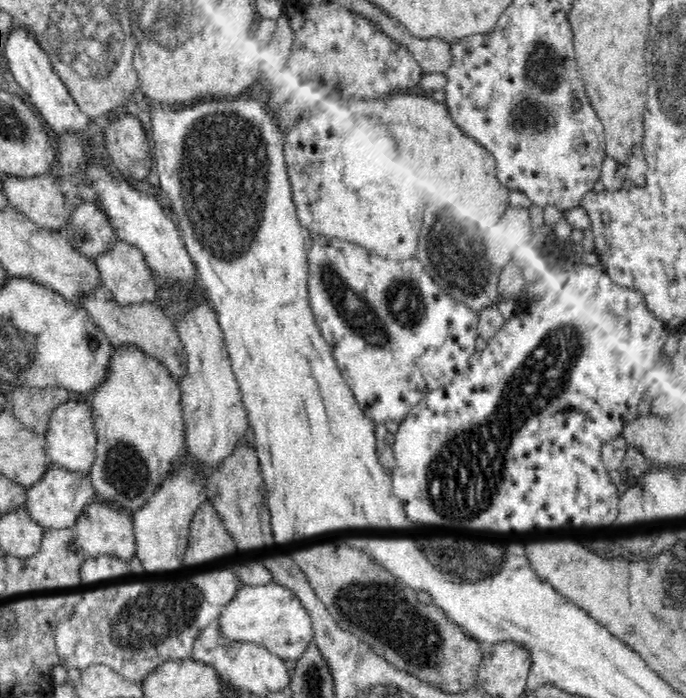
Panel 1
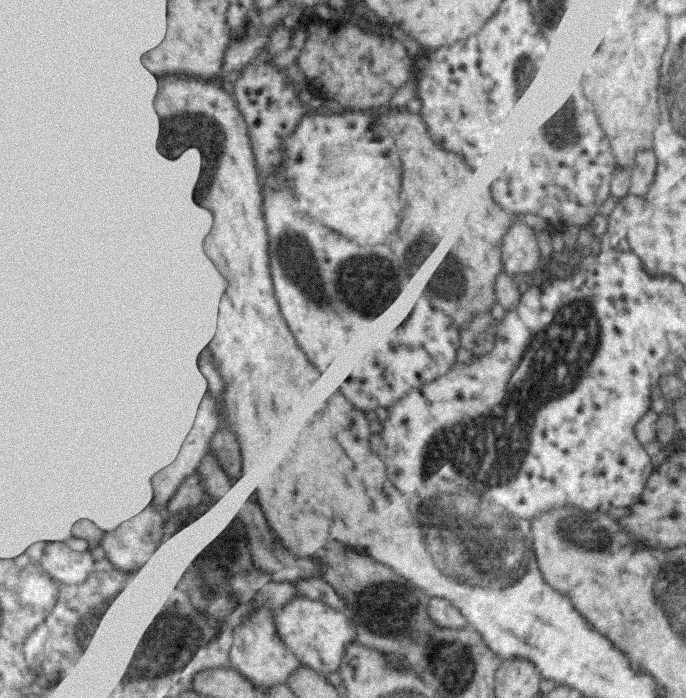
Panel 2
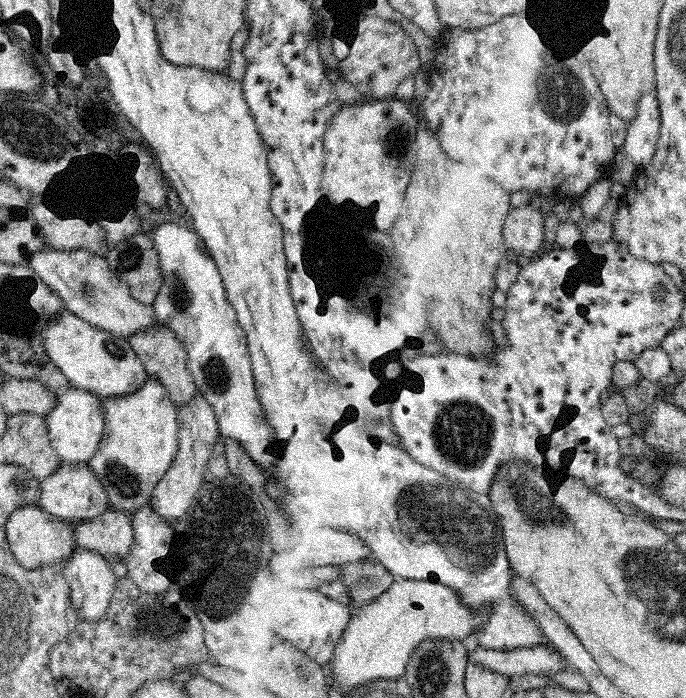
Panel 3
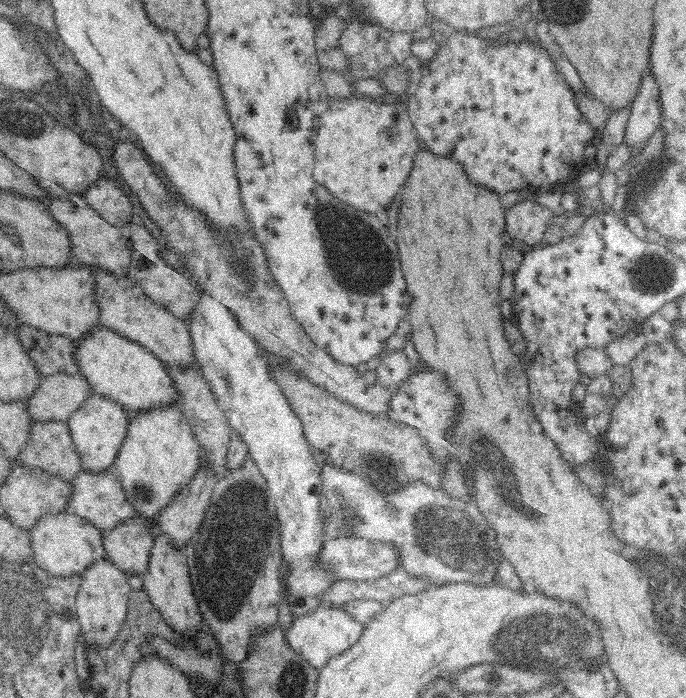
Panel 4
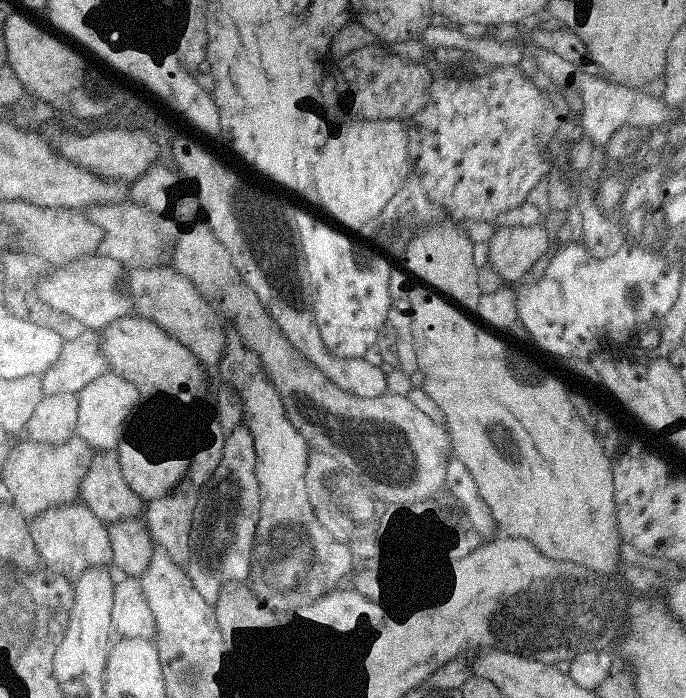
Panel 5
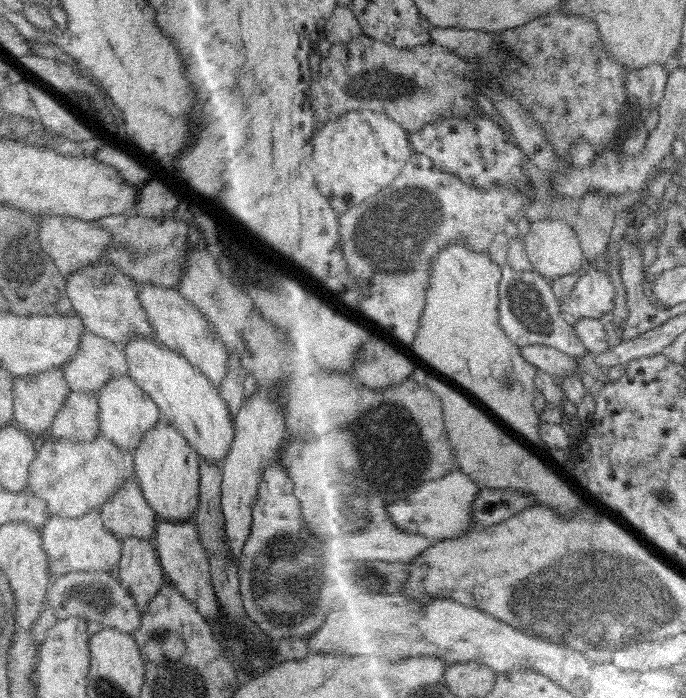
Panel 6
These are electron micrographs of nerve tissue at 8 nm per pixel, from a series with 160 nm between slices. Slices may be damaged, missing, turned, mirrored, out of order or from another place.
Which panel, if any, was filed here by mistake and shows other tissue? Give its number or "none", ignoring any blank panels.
none

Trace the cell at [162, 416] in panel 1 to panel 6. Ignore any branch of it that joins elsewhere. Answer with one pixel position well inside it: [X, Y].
[168, 470]

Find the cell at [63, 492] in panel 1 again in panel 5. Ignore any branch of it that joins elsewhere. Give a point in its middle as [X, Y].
[105, 491]

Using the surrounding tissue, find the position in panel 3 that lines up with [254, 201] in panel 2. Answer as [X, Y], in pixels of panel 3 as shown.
[280, 195]

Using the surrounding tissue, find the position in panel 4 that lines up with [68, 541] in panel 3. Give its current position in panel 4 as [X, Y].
[84, 541]

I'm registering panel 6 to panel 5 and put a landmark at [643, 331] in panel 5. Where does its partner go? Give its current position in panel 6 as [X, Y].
[660, 324]

